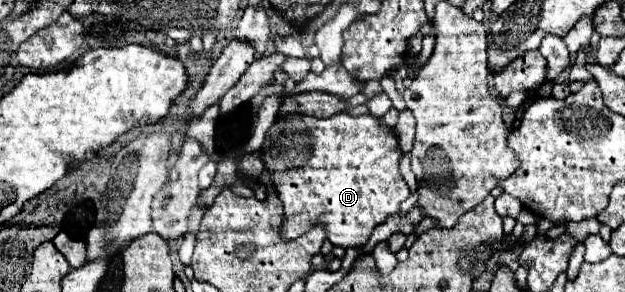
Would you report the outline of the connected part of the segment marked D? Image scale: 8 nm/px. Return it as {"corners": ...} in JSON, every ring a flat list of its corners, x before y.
{"corners":[[293,113,281,117,267,131,261,153,263,165,269,171,271,183,283,203,281,237,287,241,301,237,313,225,323,225,329,233,327,239,333,245,343,249,361,247,367,243,373,227,399,213,399,205,409,197,409,187,399,175,401,149,395,131,389,129,383,119,373,115,353,117,349,113,337,113,333,117,319,119]]}

